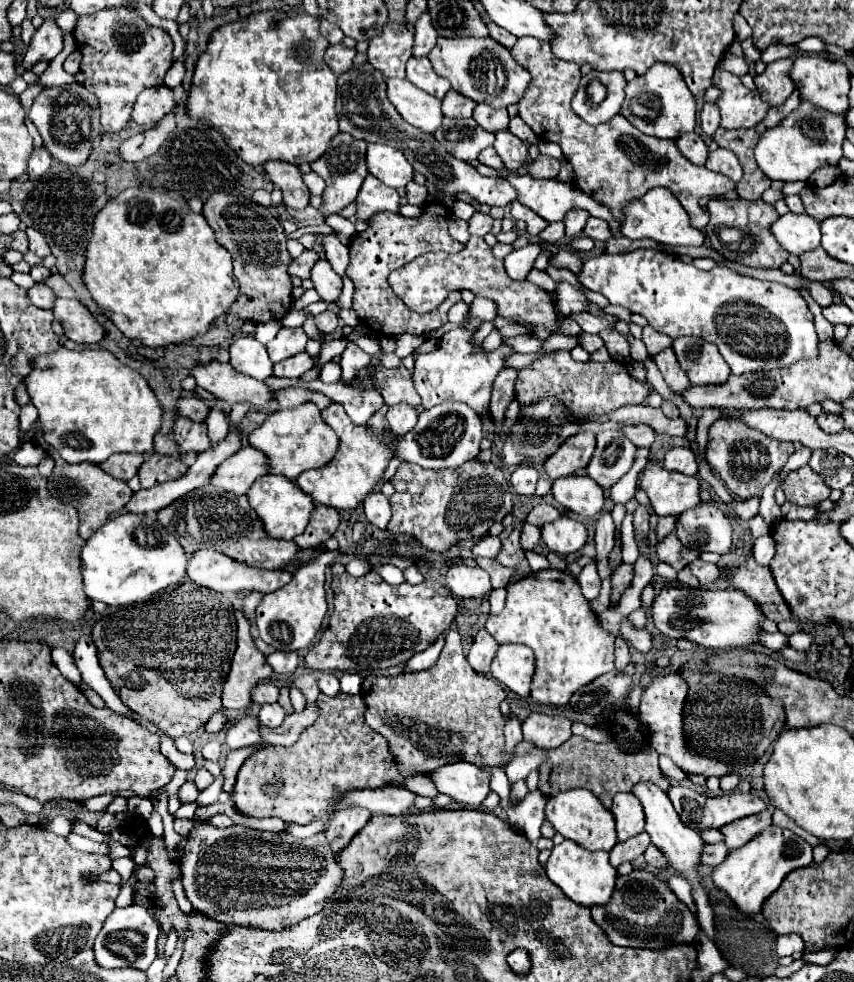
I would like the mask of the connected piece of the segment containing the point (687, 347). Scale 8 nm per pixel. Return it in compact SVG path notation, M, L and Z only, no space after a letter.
M682 336L674 340L674 352L692 384L724 384L730 376L730 368L716 344Z

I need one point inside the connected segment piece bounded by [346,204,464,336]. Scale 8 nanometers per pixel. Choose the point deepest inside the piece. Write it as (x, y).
(391, 241)

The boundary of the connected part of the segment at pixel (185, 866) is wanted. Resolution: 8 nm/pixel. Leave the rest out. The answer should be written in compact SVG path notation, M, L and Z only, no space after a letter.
M208 820L192 828L186 838L184 856L182 856L182 884L188 900L194 910L220 920L224 924L244 924L246 928L258 926L272 932L292 928L294 922L318 914L326 900L342 884L342 866L336 860L336 854L330 852L324 832L310 838L294 838L290 834L260 832L242 826L216 828Z

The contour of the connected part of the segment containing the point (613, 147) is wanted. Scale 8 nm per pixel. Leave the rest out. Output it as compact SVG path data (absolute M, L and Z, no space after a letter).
M518 38L516 46L512 48L512 56L518 60L518 64L522 64L530 74L532 80L526 88L526 94L522 96L522 100L518 102L520 108L520 116L522 120L536 132L536 136L540 140L550 140L560 144L564 158L572 164L574 168L574 186L578 190L582 190L584 194L588 194L590 198L594 198L596 202L604 204L612 216L616 218L616 222L624 220L624 208L642 198L650 188L656 186L664 186L668 190L672 190L672 194L680 200L680 204L684 206L684 210L690 214L692 226L698 230L704 230L708 224L708 212L704 212L698 204L700 198L704 196L716 196L716 194L726 194L730 190L736 188L736 184L732 180L726 180L726 176L710 172L706 166L694 166L690 164L676 148L674 140L662 140L662 138L654 138L654 136L646 136L642 132L638 132L638 128L634 128L624 116L614 116L610 122L606 124L598 124L598 126L590 126L586 124L572 108L570 108L570 100L576 92L578 80L580 80L580 66L574 62L564 62L560 58L556 58L550 52L550 44L544 40L534 40L534 38Z

